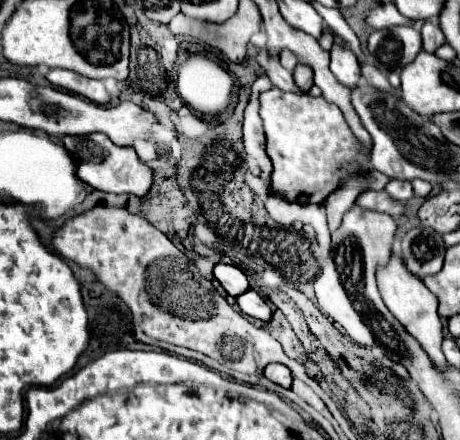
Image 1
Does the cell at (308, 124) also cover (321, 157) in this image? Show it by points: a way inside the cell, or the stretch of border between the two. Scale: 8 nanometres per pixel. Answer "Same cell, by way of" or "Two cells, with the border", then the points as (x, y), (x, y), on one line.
Same cell, by way of (316, 139)

